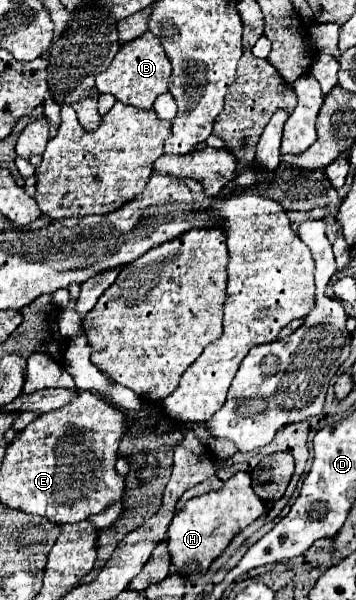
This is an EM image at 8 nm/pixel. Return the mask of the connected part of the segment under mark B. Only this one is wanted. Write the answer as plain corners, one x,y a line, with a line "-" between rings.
144,33
120,47
110,67
96,75
96,87
100,93
110,93
126,105
150,111
156,97
168,93
170,75
172,75
172,63
160,45
160,39
156,39
156,35
152,33

